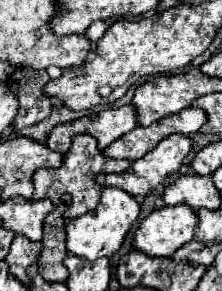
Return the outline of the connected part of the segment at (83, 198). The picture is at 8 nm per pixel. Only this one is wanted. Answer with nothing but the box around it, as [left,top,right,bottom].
[33,135,131,219]

